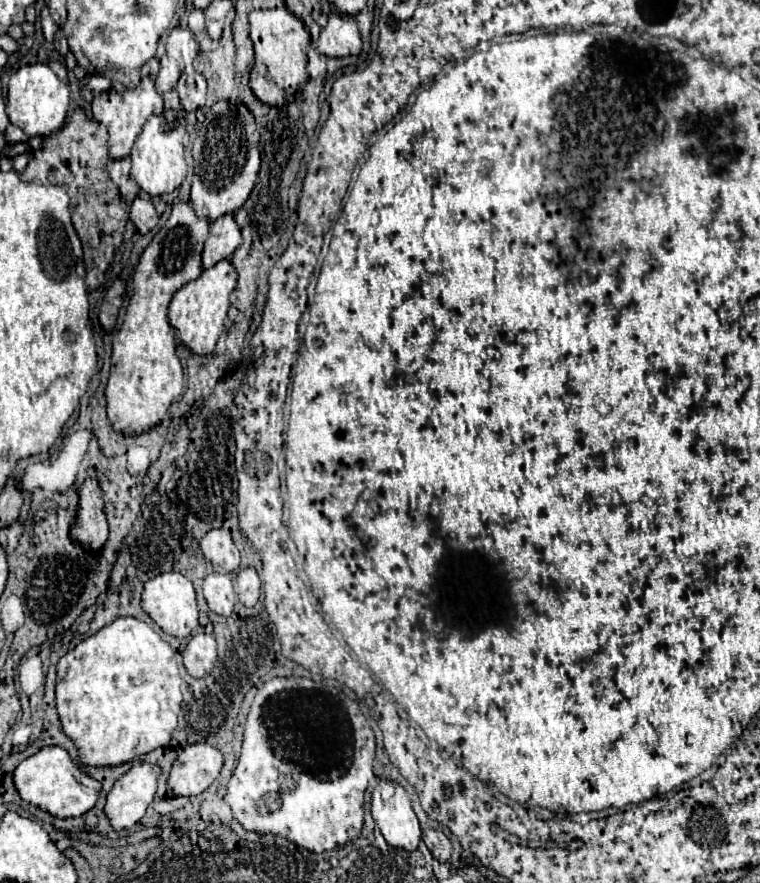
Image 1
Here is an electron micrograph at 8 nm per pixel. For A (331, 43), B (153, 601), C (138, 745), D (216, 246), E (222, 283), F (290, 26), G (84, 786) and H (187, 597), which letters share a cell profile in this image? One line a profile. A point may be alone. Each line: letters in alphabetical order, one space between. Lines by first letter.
A
B H
C
D
E
F
G

